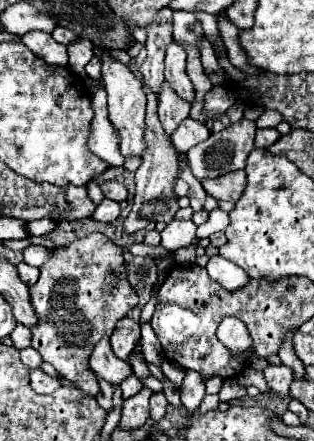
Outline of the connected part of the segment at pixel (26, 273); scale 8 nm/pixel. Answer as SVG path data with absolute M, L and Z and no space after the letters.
M20 262L16 268L18 268L18 274L20 274L20 280L22 280L22 282L26 282L28 286L32 286L32 284L38 280L38 274L40 274L40 270L38 270L38 268L28 266L26 262Z

